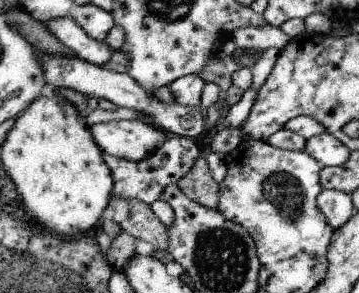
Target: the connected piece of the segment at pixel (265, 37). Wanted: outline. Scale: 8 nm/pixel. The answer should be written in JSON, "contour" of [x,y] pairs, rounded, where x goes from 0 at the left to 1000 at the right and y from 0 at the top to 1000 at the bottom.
{"contour":[[[741,82],[727,92],[663,92],[641,123],[660,164],[691,171],[786,171],[813,133],[780,92]]]}

